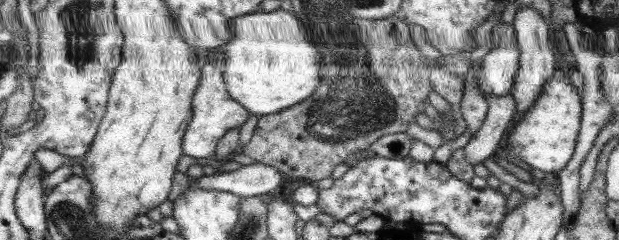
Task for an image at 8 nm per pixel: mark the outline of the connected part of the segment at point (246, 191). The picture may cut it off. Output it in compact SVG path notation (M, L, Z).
M253 163L243 165L231 173L214 173L203 176L190 185L191 189L213 189L235 194L239 199L261 196L278 187L283 179L271 165Z

